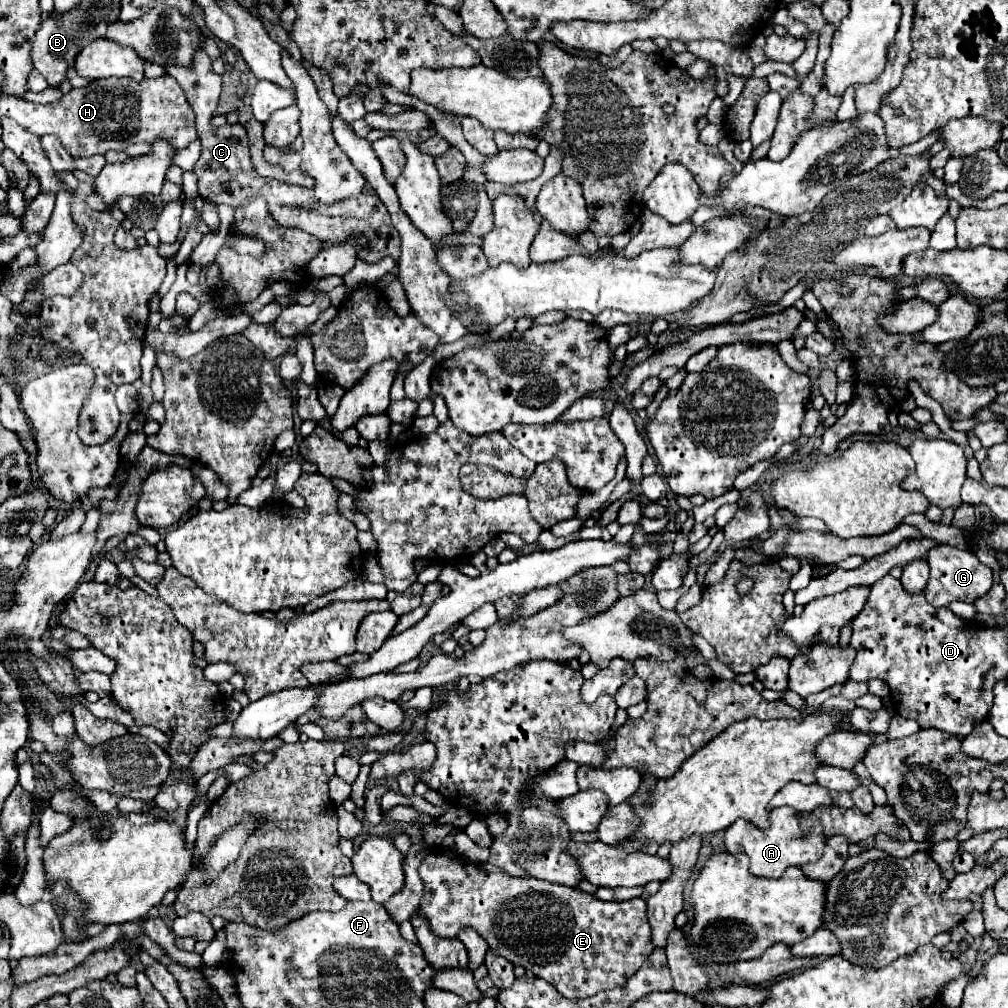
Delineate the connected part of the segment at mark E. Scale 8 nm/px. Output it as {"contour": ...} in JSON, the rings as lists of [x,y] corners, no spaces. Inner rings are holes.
{"contour":[[[443,848],[427,852],[421,860],[419,876],[423,880],[423,896],[417,912],[429,922],[429,928],[437,938],[457,938],[461,928],[473,928],[487,940],[493,954],[507,958],[515,966],[531,970],[535,976],[553,984],[565,998],[589,998],[597,992],[623,986],[653,952],[643,898],[603,902],[579,888],[567,888],[537,878],[513,878],[487,862],[471,862],[465,856]]]}

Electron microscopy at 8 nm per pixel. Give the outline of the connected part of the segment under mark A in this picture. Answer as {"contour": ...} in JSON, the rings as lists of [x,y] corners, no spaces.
{"contour":[[[781,806],[781,808],[773,808],[769,822],[771,826],[767,830],[761,830],[753,824],[747,824],[743,820],[731,824],[725,832],[725,846],[731,854],[745,854],[751,860],[751,872],[755,876],[767,876],[767,878],[781,878],[783,872],[789,866],[803,866],[807,862],[817,862],[823,856],[823,848],[825,848],[825,834],[821,825],[814,826],[807,834],[805,840],[799,838],[799,818],[801,814],[795,808],[789,806]]]}

